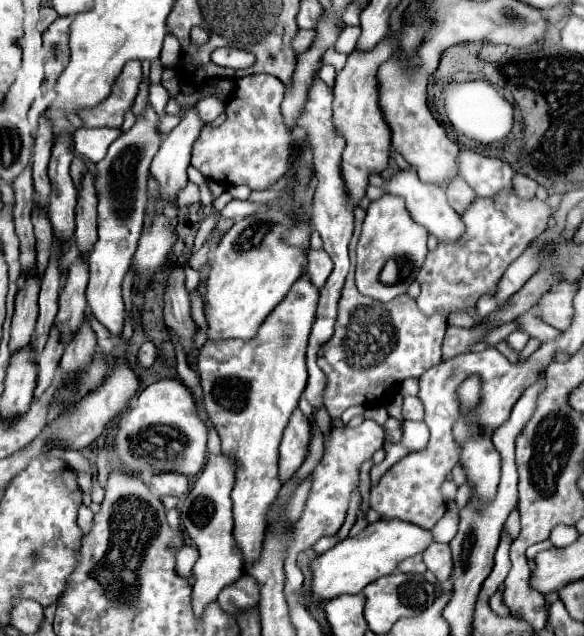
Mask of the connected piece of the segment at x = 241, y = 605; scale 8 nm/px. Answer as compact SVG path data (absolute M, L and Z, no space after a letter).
M242 574L232 586L226 586L218 594L218 604L228 614L240 614L242 610L256 606L260 600L260 588L254 578L248 574Z

